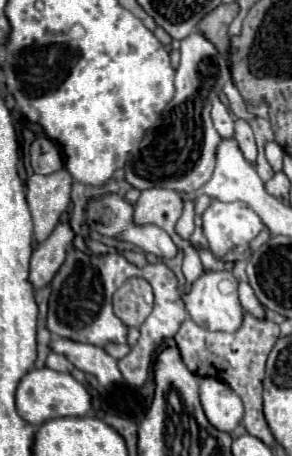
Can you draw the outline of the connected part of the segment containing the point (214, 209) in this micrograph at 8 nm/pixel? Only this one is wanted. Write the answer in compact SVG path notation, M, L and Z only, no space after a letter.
M212 201L202 215L204 235L210 243L210 251L222 257L232 245L248 245L266 225L262 219L244 203Z

